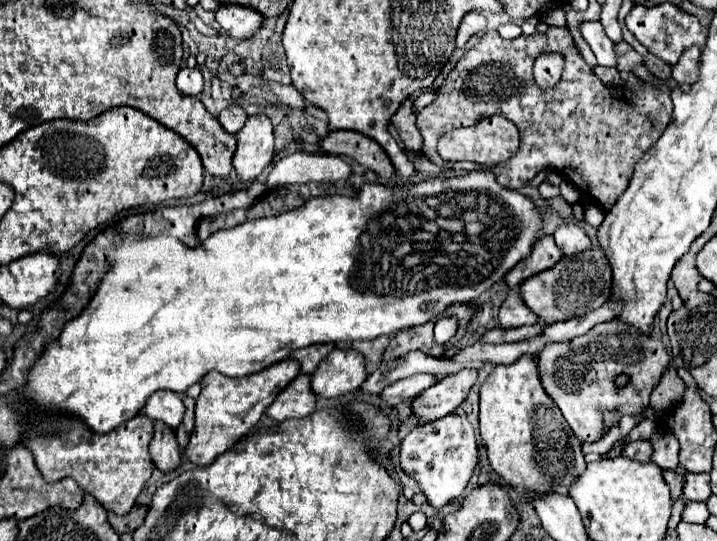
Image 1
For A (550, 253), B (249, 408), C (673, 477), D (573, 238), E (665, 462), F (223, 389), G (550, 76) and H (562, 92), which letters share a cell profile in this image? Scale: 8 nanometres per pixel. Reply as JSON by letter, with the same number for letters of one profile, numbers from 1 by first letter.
{"A":1,"B":2,"C":3,"D":4,"E":5,"F":2,"G":6,"H":7}

